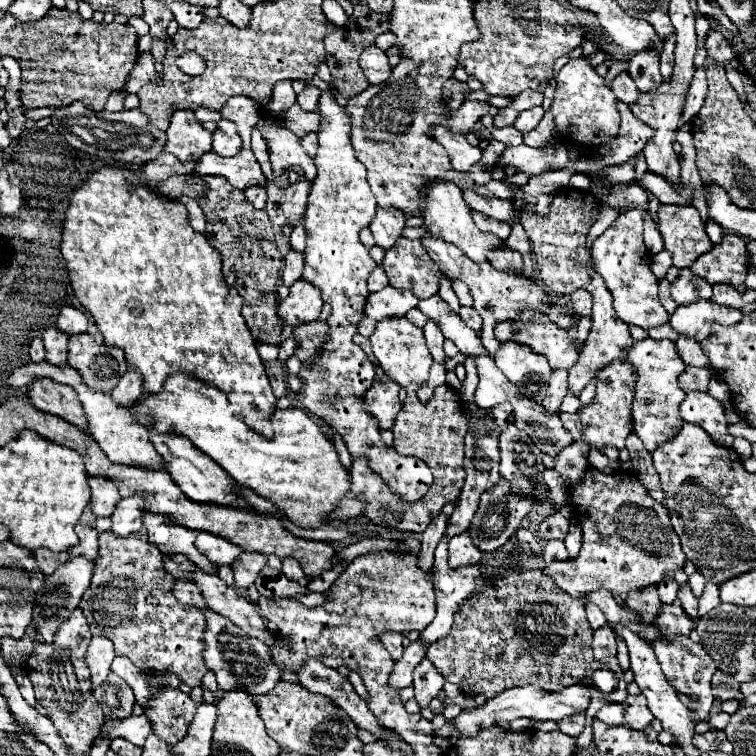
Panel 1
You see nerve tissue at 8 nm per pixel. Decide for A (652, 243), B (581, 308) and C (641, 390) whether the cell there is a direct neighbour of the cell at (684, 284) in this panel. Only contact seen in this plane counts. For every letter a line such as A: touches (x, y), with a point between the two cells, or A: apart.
A: apart
B: apart
C: apart

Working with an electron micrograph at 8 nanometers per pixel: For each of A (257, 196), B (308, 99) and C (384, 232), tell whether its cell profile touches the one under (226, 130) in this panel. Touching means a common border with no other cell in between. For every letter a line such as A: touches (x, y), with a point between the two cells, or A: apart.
A: apart
B: apart
C: apart

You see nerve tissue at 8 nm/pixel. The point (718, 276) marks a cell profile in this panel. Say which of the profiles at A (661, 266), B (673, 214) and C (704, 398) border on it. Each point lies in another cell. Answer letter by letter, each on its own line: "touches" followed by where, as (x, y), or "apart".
A: apart
B: touches (701, 254)
C: apart

